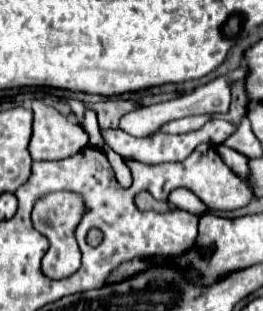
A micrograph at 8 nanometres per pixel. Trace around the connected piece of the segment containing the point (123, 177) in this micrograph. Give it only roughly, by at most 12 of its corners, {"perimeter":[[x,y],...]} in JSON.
{"perimeter":[[110,148],[104,149],[117,181],[123,188],[132,184],[130,169]]}

